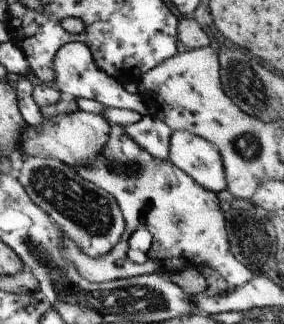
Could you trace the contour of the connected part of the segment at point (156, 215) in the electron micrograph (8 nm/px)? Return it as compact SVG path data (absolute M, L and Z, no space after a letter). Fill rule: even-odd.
M110 124L108 138L100 154L89 165L77 169L77 173L85 181L114 194L119 209L127 209L127 231L123 231L119 241L104 256L98 258L86 256L73 240L61 233L62 254L83 279L101 283L143 274L178 272L189 267L199 269L203 264L213 268L233 288L247 283L252 278L249 269L239 265L239 261L231 253L228 235L223 226L223 211L219 208L216 193L201 187L191 179L191 176L177 169L168 159L158 160L151 157L124 132L124 127ZM143 227L151 234L151 247L146 251L145 261L135 263L127 257L127 239L135 229Z

